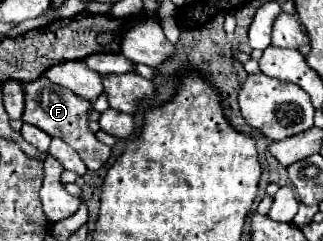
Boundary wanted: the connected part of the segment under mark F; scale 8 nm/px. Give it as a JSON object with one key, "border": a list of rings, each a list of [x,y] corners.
{"border":[[[44,75],[40,79],[24,85],[22,121],[30,123],[30,125],[36,125],[38,129],[46,131],[50,137],[64,139],[70,147],[74,147],[78,151],[78,155],[82,157],[86,167],[94,171],[94,169],[100,169],[106,163],[106,159],[110,157],[110,147],[96,141],[94,133],[88,129],[86,113],[90,109],[92,109],[90,101],[78,101],[78,97],[74,97],[74,93],[70,93],[70,89],[62,89],[60,85],[54,85]]]}

